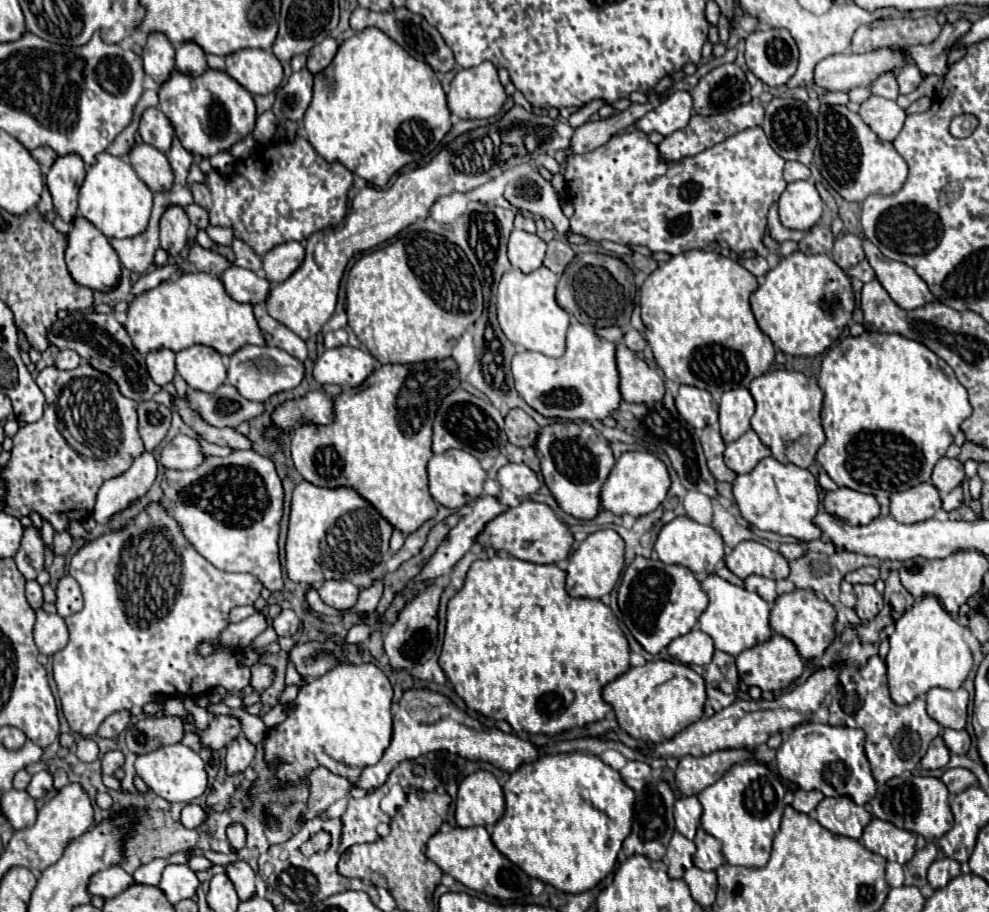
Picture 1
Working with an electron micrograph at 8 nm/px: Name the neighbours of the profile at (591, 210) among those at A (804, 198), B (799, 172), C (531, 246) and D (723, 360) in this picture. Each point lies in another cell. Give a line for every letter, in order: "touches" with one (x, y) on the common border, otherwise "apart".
A: touches (782, 192)
B: touches (783, 173)
C: apart
D: touches (687, 250)

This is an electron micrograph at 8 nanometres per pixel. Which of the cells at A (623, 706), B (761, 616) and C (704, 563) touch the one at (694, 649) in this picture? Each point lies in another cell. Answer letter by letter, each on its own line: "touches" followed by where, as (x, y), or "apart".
A: touches (678, 662)
B: touches (707, 634)
C: apart

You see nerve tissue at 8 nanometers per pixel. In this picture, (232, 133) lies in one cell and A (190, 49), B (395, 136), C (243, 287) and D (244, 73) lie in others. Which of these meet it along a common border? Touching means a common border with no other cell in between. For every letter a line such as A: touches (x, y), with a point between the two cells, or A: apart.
A: touches (190, 74)
B: apart
C: apart
D: touches (238, 83)

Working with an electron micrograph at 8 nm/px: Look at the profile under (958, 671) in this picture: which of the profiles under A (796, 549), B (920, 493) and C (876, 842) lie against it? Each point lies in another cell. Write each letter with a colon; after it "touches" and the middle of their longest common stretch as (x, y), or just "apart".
A: apart
B: apart
C: apart

